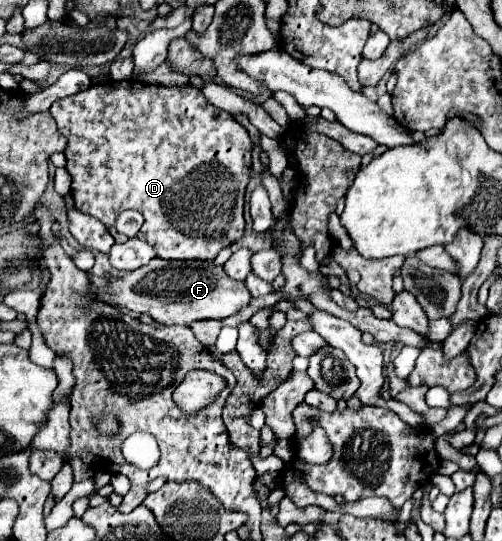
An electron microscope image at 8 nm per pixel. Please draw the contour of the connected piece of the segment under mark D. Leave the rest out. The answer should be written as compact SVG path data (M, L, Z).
M126 80L126 82L106 82L106 84L92 84L90 88L82 90L80 94L66 96L50 108L58 132L68 140L68 146L64 150L66 154L66 170L72 176L72 198L74 206L94 218L100 218L100 222L106 224L108 232L114 236L116 242L124 242L126 236L118 234L114 228L114 222L122 210L138 210L144 216L144 224L140 230L140 236L156 250L156 256L162 260L214 260L218 252L226 246L232 246L244 236L244 190L248 186L250 178L250 166L252 166L252 140L244 126L240 126L228 112L212 106L206 102L204 94L194 86L160 86L160 84L144 84L138 80Z

